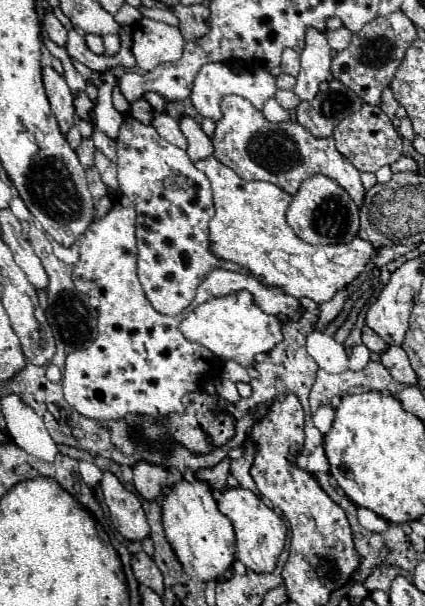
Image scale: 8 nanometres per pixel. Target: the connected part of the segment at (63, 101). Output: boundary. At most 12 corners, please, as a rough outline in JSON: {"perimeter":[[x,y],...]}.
{"perimeter":[[51,66],[43,84],[51,110],[67,134],[75,122],[73,94]]}

